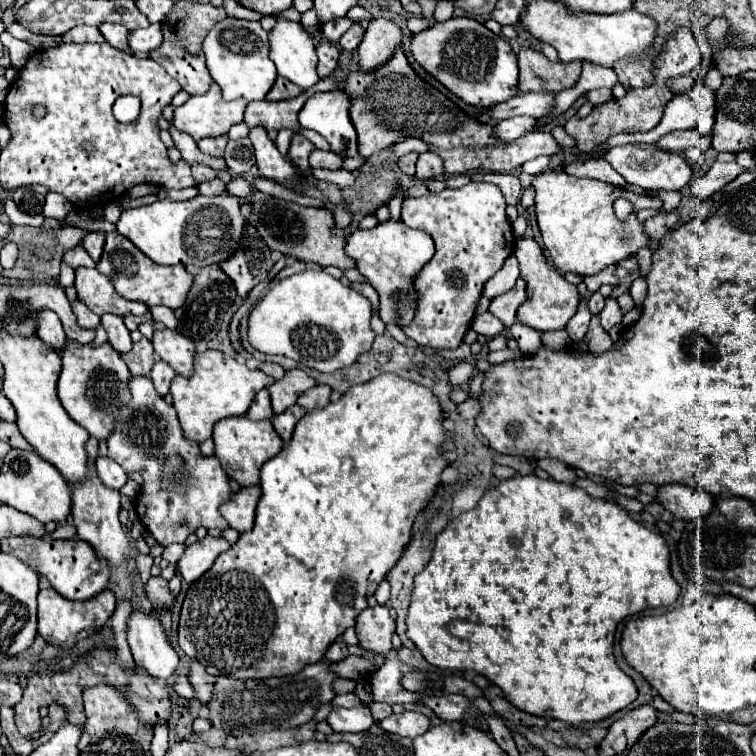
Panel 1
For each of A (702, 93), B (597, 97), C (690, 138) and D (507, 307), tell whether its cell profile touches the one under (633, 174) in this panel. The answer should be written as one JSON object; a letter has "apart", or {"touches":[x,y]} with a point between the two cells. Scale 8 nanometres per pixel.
{"A":{"touches":[630,143]},"B":"apart","C":{"touches":[665,150]},"D":"apart"}

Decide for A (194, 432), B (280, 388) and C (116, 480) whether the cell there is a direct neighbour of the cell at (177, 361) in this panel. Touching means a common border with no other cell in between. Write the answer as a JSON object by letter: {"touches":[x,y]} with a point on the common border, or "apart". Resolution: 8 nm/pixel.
{"A":{"touches":[192,368]},"B":"apart","C":"apart"}

